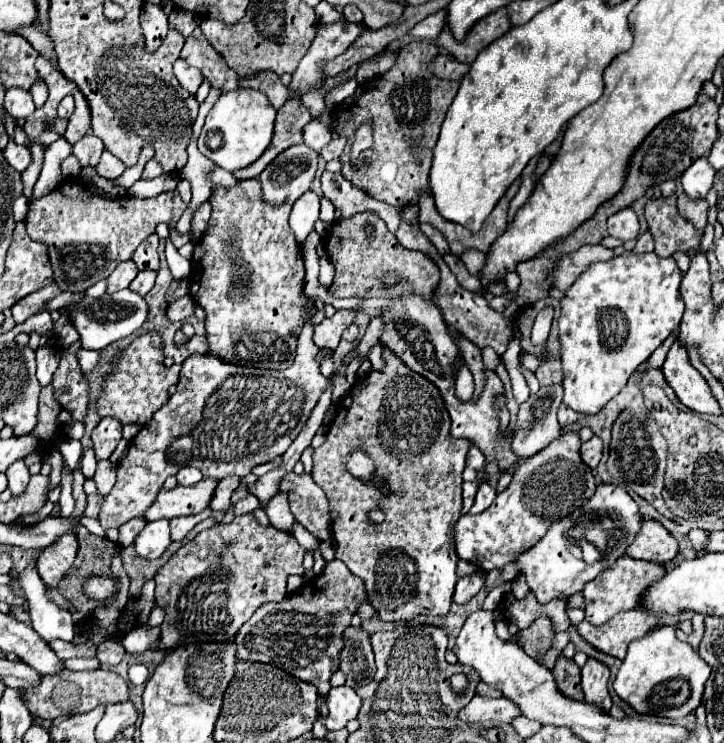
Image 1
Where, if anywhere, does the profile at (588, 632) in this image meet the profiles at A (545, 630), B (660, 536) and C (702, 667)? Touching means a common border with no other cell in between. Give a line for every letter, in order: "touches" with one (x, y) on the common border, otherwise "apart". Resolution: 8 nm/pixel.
A: apart
B: apart
C: touches (633, 641)

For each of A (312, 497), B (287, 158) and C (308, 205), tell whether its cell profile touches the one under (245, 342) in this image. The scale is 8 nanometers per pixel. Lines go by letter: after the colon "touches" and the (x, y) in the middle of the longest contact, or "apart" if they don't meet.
A: apart
B: touches (269, 203)
C: touches (292, 229)

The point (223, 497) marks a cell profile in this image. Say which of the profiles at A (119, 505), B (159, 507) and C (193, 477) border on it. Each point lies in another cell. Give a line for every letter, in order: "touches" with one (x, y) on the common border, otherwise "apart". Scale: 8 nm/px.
A: touches (229, 475)
B: touches (213, 494)
C: apart

